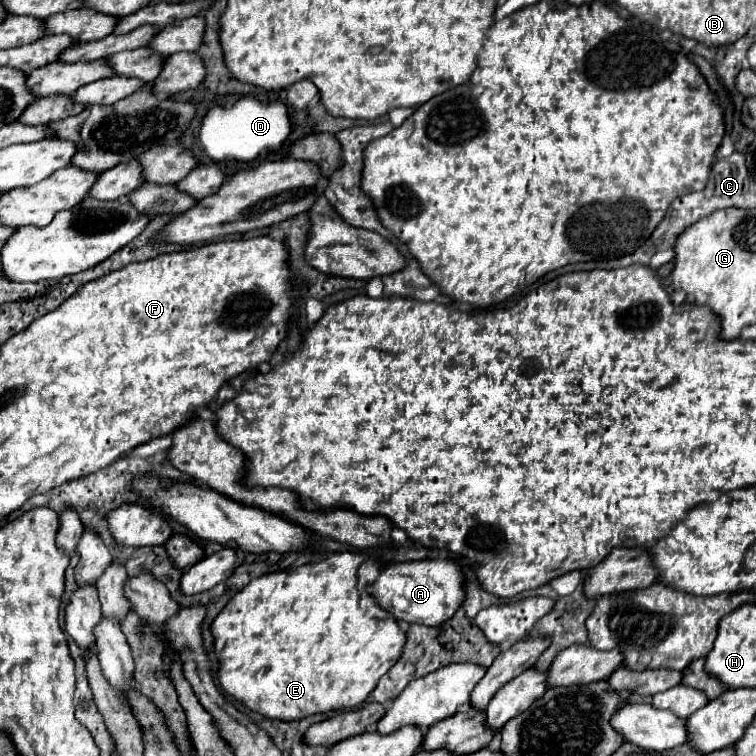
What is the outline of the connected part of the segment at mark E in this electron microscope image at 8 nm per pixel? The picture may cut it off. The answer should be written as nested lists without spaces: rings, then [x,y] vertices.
[[[335,553],[327,561],[257,577],[221,609],[221,615],[211,623],[211,635],[219,659],[217,683],[225,695],[241,701],[253,713],[279,721],[299,721],[315,713],[351,709],[367,699],[377,681],[399,659],[405,633],[385,609],[361,603],[361,599],[367,599],[365,587],[369,587],[369,579],[381,563],[371,557],[357,567],[357,563],[343,563],[341,555],[357,561],[357,555]]]

